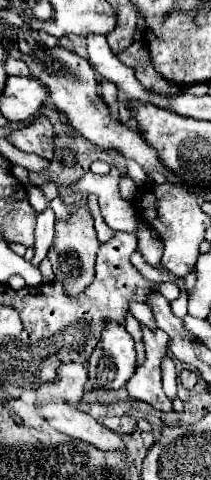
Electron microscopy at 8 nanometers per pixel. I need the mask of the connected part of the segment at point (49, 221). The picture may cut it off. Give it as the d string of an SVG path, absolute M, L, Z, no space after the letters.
M45 208L43 212L35 214L37 228L35 228L35 256L31 260L33 266L39 266L43 258L47 258L47 252L53 244L55 236L55 214L51 208Z

